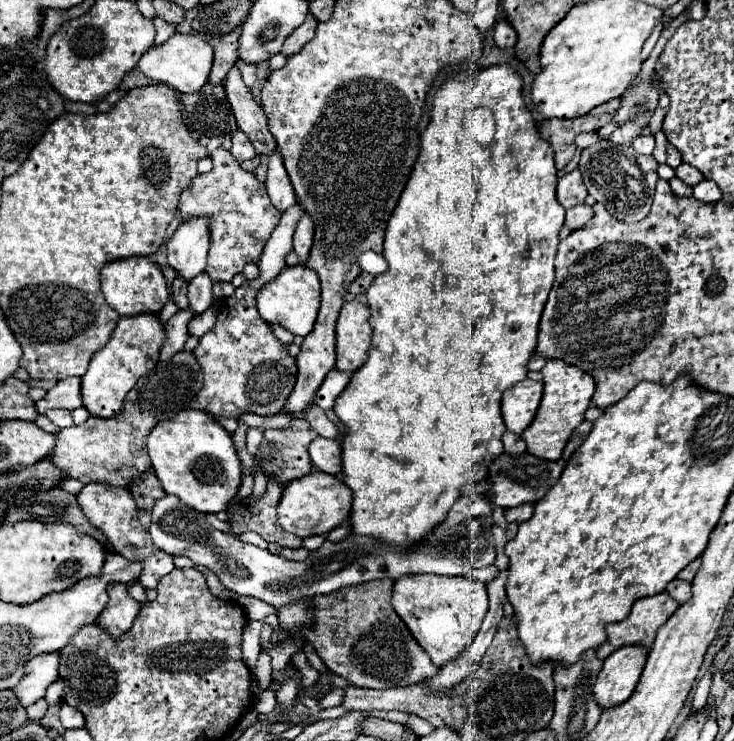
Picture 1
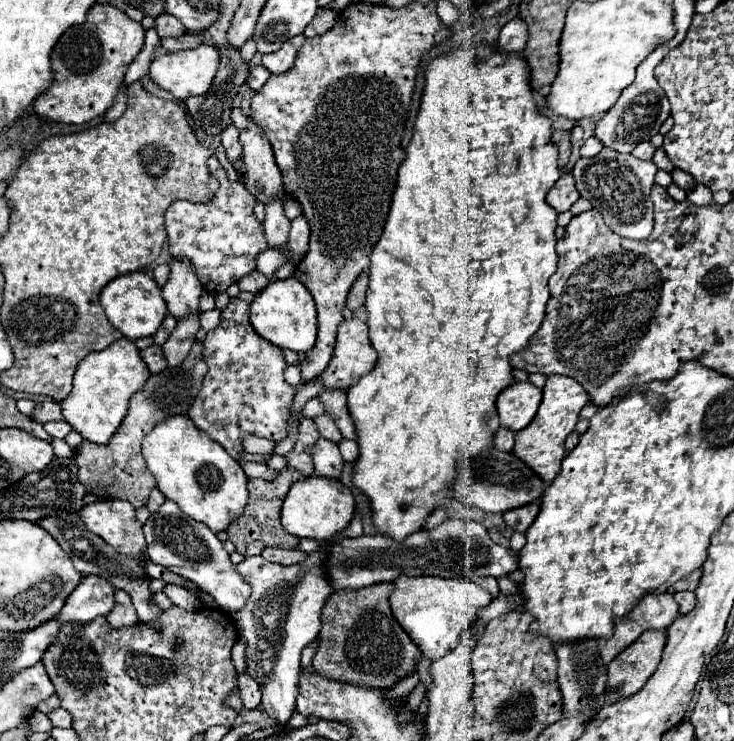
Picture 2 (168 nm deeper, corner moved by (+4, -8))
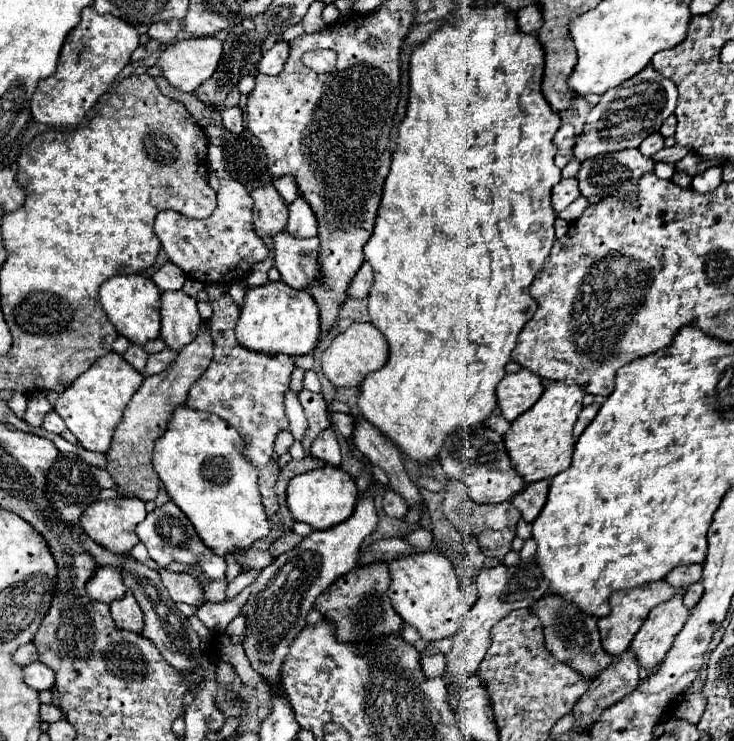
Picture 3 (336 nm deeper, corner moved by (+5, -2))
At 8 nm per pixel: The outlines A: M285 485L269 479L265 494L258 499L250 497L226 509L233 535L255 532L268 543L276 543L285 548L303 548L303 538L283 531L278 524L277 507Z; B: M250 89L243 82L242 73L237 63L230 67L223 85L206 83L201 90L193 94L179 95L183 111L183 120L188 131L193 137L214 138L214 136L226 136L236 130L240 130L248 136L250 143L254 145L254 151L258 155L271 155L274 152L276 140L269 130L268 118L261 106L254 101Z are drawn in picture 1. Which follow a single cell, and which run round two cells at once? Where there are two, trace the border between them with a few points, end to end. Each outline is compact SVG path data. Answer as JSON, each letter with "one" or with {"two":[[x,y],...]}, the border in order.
{"A":"one","B":{"two":[[223,85],[225,98],[239,128]]}}

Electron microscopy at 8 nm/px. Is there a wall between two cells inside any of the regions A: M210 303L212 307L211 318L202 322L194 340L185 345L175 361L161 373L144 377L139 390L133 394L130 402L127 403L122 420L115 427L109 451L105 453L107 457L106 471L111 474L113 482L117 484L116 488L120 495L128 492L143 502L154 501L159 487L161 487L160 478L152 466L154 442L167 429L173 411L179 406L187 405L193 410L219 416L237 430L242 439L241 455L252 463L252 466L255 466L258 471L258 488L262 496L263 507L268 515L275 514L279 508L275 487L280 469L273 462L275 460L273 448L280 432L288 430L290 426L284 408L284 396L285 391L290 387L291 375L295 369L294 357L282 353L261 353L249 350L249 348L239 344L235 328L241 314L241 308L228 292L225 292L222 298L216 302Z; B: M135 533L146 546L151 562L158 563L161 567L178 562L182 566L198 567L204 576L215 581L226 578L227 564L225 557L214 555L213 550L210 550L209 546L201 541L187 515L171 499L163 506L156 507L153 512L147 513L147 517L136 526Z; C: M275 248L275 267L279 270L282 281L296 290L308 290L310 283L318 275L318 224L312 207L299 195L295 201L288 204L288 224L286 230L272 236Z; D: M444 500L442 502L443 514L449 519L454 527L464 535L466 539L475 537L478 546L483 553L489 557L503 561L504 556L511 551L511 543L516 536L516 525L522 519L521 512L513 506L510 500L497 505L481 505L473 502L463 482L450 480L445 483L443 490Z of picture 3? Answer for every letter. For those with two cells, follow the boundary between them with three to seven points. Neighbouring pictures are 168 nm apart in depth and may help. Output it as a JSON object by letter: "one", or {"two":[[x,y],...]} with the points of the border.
{"A":{"two":[[208,321],[212,357],[208,366],[190,386],[186,404]]},"B":"one","C":{"two":[[285,230],[294,237],[317,237]]},"D":"one"}

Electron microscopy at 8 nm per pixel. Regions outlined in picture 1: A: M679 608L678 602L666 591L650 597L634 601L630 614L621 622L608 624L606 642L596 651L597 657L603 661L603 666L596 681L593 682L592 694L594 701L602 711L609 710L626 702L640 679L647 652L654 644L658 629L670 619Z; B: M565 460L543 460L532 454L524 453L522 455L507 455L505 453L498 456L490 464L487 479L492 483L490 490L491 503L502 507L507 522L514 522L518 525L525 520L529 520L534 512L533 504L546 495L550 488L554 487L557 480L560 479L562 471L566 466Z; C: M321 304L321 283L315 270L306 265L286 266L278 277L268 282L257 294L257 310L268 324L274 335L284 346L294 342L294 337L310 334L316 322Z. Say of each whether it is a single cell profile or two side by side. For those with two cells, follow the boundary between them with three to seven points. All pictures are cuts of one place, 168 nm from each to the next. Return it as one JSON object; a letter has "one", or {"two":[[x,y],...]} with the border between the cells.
{"A":{"two":[[648,649],[632,645],[619,647],[603,661]]},"B":{"two":[[532,504],[521,503],[503,509]]},"C":{"two":[[270,324],[279,323],[295,334]]}}

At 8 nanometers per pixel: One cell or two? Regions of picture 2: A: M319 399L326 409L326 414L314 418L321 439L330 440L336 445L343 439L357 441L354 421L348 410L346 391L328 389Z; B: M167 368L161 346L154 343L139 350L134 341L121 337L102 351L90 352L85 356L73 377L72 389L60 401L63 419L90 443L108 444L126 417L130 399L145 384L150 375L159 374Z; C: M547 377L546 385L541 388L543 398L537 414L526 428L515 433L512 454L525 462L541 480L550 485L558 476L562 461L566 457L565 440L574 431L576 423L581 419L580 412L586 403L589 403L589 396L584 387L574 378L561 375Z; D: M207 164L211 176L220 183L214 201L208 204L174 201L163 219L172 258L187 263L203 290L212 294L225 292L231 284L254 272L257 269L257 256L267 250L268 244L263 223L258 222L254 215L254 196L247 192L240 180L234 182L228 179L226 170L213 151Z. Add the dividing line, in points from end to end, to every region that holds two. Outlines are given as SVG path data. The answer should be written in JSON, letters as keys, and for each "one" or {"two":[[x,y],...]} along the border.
{"A":{"two":[[325,414],[334,422],[343,438]]},"B":{"two":[[139,350],[138,355],[151,374]]},"C":"one","D":"one"}

